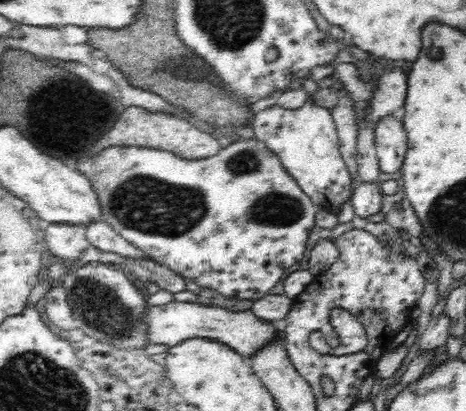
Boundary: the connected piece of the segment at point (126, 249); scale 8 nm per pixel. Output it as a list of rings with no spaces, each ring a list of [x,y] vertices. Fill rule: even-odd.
[[[104,220],[92,222],[86,227],[87,240],[90,245],[104,252],[112,252],[122,257],[145,258],[146,254],[129,244],[122,236],[112,229],[112,226]]]

